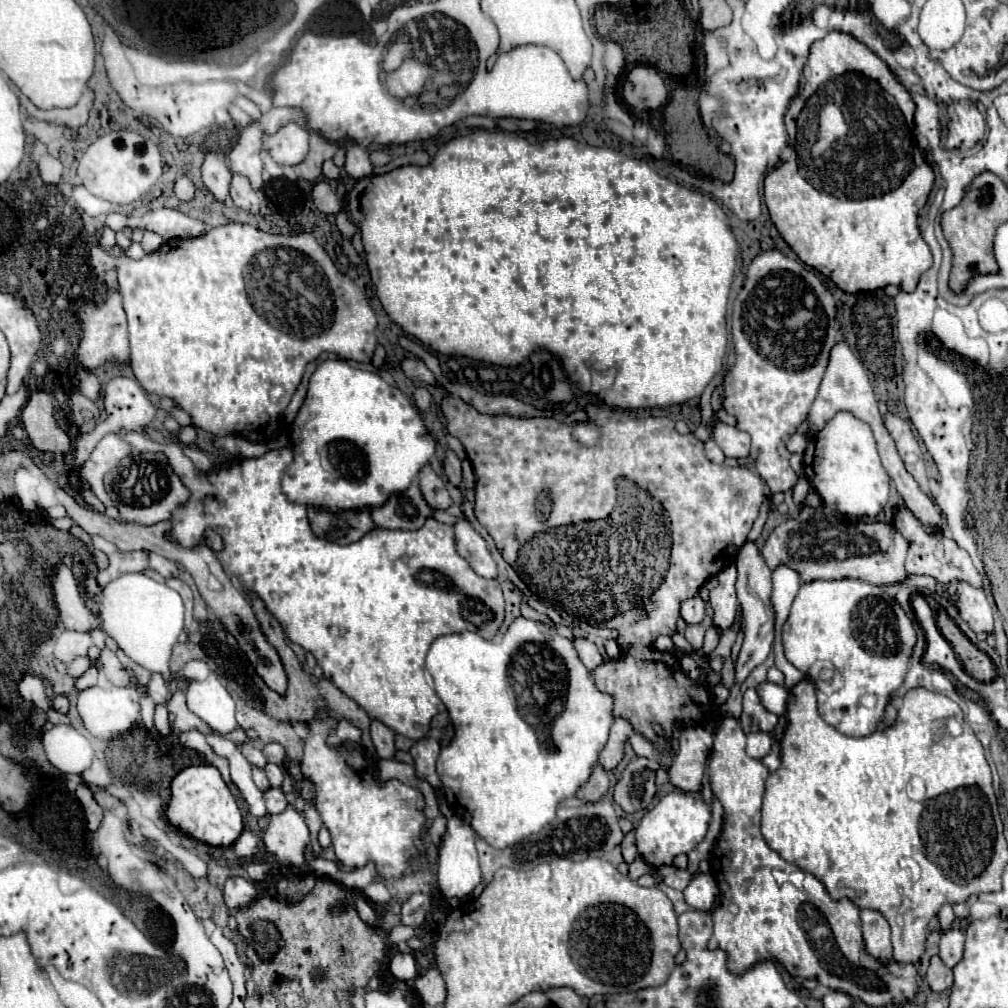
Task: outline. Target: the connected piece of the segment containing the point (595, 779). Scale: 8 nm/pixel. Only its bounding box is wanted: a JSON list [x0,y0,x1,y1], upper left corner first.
[577,763,609,801]

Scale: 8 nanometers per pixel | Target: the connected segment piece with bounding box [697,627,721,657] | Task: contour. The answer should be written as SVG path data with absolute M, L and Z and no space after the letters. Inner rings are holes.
M711 627L711 629L707 631L707 635L705 635L705 645L697 651L697 655L701 655L701 657L711 655L711 651L713 651L713 649L717 647L717 643L719 643L719 637L721 637L721 631L715 629L715 627Z

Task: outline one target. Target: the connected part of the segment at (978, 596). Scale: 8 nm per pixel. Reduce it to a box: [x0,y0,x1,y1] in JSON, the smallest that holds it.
[949,581,993,633]

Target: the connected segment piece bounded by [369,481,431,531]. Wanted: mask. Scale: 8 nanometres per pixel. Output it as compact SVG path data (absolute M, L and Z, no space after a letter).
M411 481L403 493L393 493L379 509L369 509L371 519L383 529L419 529L431 515L431 507L423 499L417 481Z

